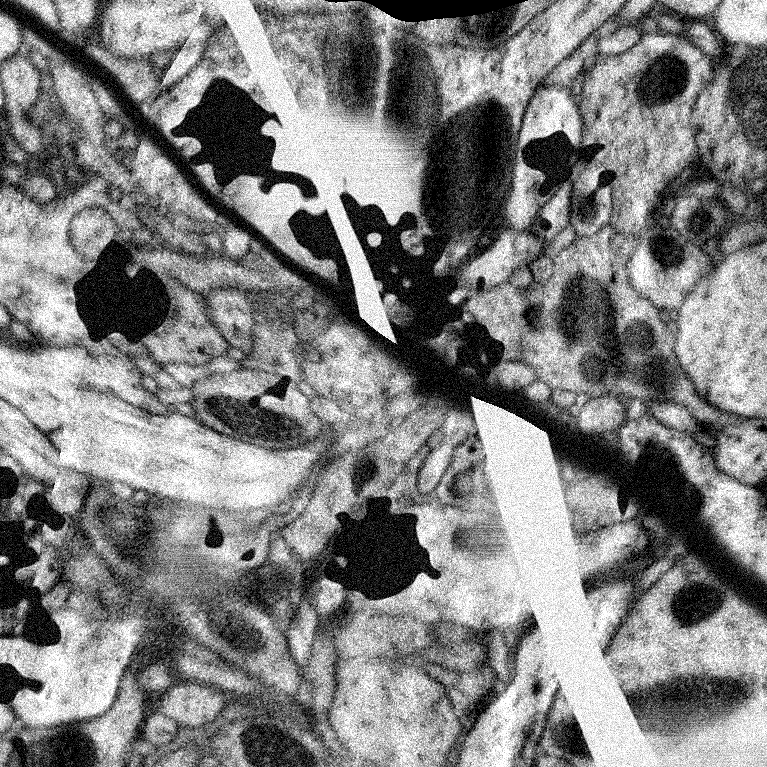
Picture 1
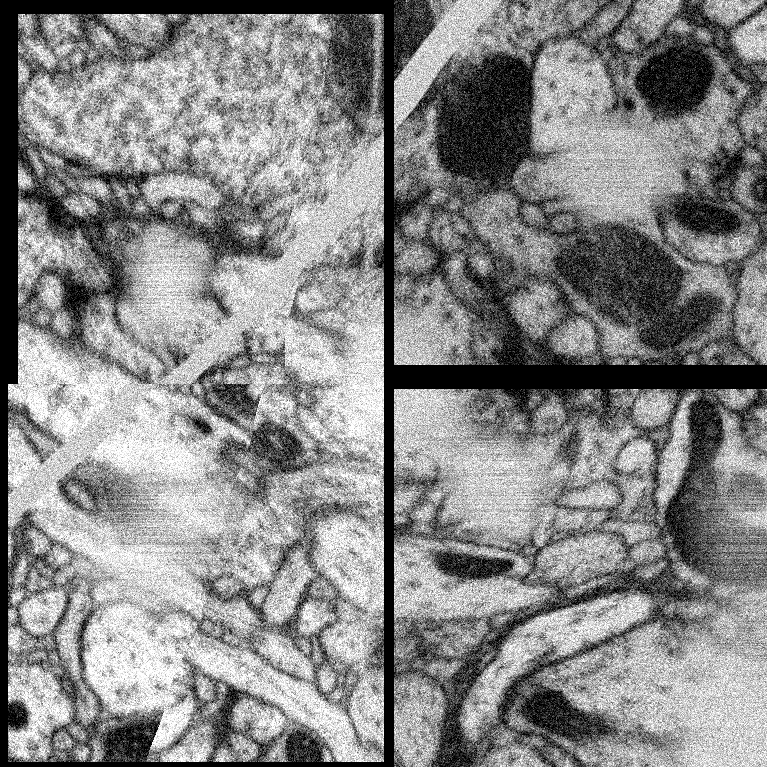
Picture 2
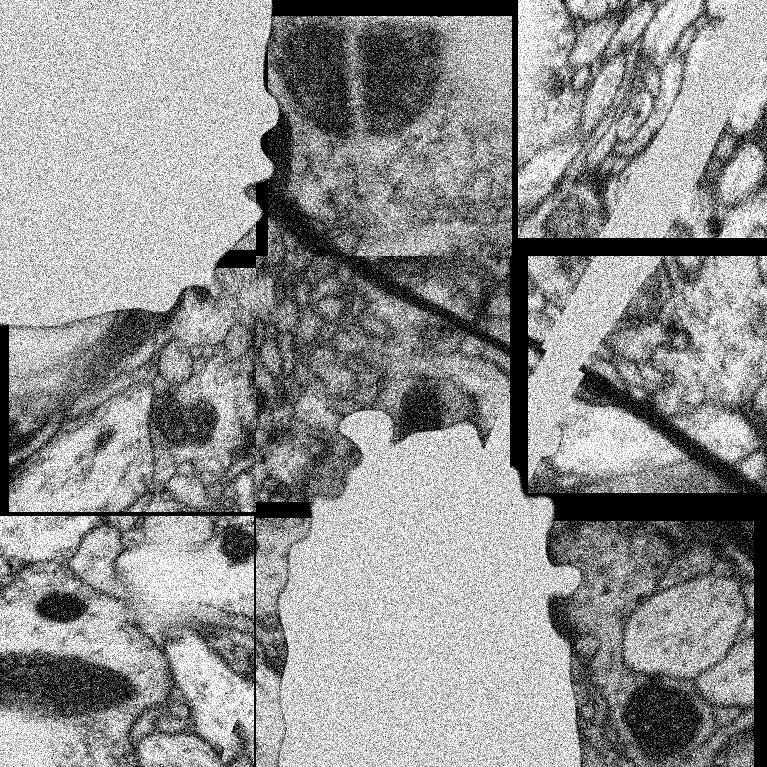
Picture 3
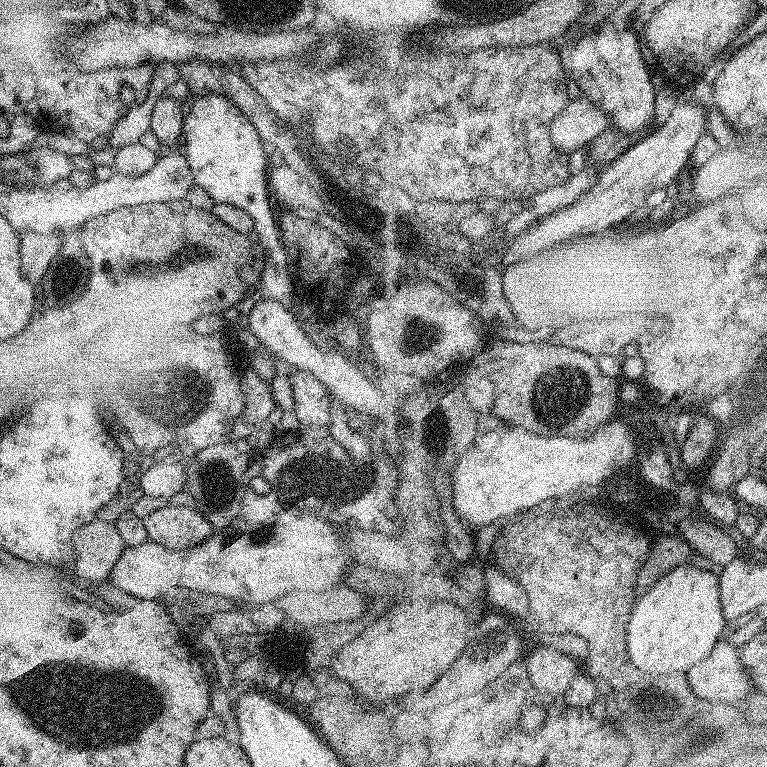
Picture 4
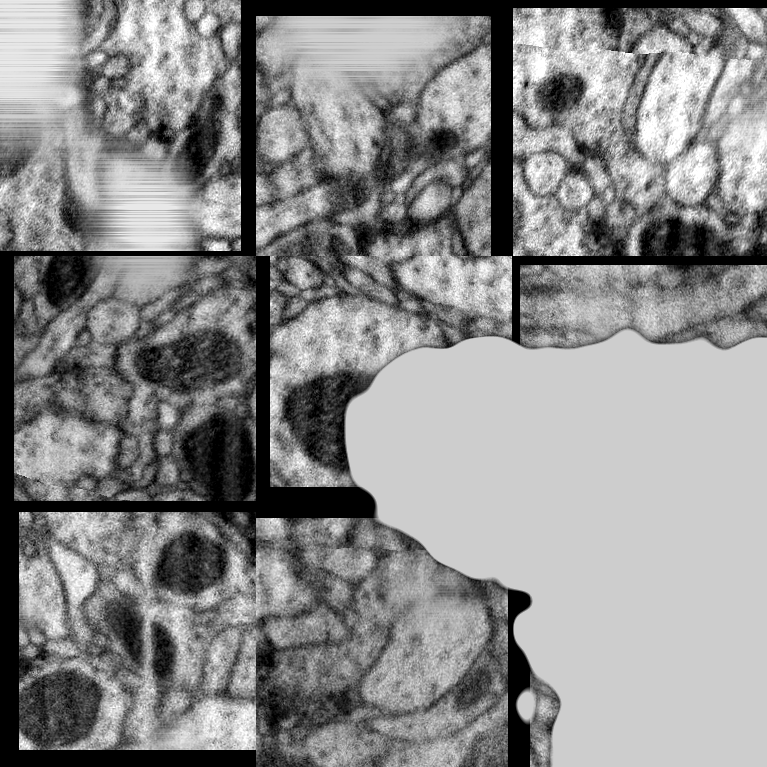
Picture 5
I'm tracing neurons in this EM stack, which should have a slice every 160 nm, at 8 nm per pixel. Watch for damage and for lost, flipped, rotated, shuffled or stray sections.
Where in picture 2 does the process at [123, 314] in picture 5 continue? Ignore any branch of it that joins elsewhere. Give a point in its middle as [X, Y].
[653, 408]

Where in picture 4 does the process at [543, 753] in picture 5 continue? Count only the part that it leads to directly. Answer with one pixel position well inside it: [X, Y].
[42, 210]

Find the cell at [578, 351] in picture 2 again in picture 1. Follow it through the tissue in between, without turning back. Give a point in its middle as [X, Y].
[512, 378]

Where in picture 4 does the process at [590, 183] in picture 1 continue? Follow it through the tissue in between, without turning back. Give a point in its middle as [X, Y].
[133, 160]

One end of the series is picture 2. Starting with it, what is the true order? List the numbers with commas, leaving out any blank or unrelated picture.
2, 1, 3, 4, 5

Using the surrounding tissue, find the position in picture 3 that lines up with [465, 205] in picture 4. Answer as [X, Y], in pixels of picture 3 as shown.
[485, 196]

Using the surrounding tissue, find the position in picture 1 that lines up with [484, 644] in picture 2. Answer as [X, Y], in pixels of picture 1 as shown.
[499, 661]

